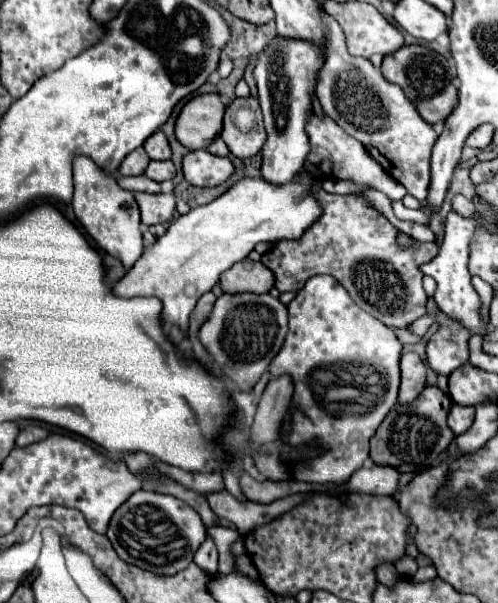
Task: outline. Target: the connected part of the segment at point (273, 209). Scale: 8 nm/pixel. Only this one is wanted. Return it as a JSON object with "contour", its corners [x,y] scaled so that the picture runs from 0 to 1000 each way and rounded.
{"contour":[[[618,287],[594,290],[574,307],[542,307],[526,294],[506,294],[506,297],[494,294],[470,303],[470,310],[462,310],[434,333],[390,343],[382,353],[345,367],[337,383],[325,393],[317,393],[317,400],[305,410],[293,410],[289,423],[269,436],[269,443],[225,476],[225,486],[251,494],[255,489],[275,493],[289,489],[289,493],[321,496],[325,536],[357,539],[378,559],[378,526],[394,499],[438,469],[450,449],[458,449],[470,436],[486,433],[514,410],[514,403],[526,403],[526,400],[550,403],[558,396],[598,396],[610,386],[610,380],[618,380],[631,370],[631,363],[639,363],[643,340],[627,327],[622,303],[627,303],[627,294]]]}

